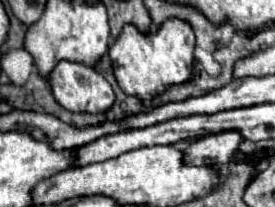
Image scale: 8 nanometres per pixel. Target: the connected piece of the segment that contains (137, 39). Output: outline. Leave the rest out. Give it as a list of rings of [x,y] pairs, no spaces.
[[[171,17],[163,21],[153,35],[141,33],[135,25],[125,25],[117,35],[117,39],[111,43],[109,57],[113,61],[113,73],[119,87],[127,95],[135,95],[143,99],[145,105],[149,105],[151,97],[161,93],[165,87],[191,79],[193,47],[195,47],[195,33],[189,21]]]

